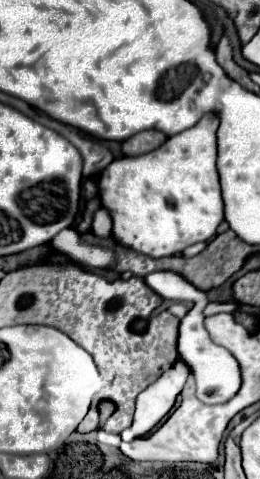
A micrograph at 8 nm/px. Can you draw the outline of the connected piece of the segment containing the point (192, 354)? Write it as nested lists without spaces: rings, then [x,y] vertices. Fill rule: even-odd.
[[[160,271],[160,273],[150,273],[146,275],[146,283],[150,289],[156,291],[156,285],[170,285],[174,295],[174,287],[178,287],[178,293],[182,297],[182,301],[194,301],[194,307],[188,311],[188,315],[180,321],[180,339],[178,339],[178,353],[180,357],[190,365],[194,377],[196,377],[196,397],[206,403],[206,405],[214,405],[214,403],[226,403],[230,397],[236,395],[236,391],[240,389],[240,367],[238,361],[220,345],[212,343],[212,339],[208,337],[208,331],[204,329],[204,315],[202,309],[208,303],[206,293],[194,289],[194,285],[190,285],[188,281],[184,281],[180,275],[172,275],[170,271]]]

